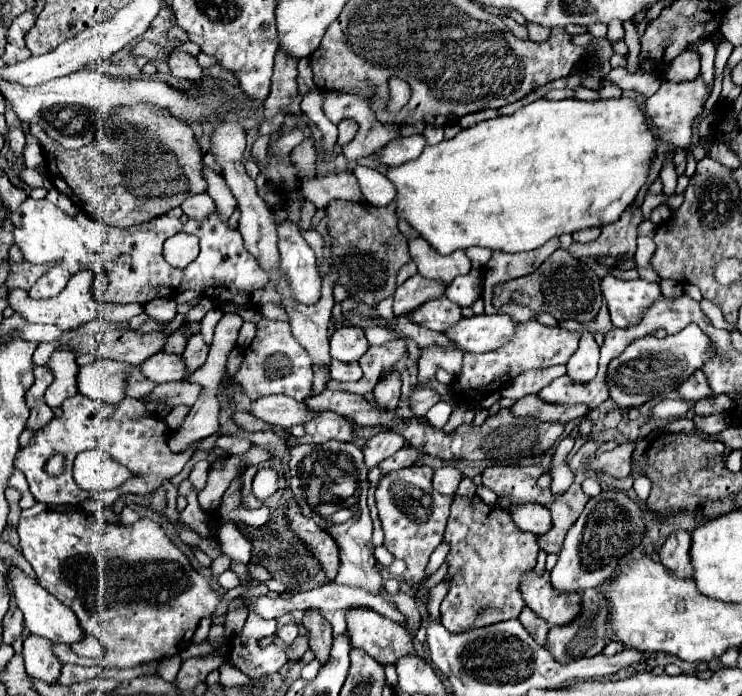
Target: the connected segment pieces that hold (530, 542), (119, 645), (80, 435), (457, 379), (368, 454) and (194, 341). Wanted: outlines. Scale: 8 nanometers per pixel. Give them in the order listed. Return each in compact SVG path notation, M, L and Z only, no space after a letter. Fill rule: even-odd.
M454 496L444 542L450 546L446 556L448 594L440 604L440 624L448 632L466 632L478 626L518 618L522 612L518 584L520 576L536 566L540 550L538 538L516 528L508 510L500 512L478 496Z
M46 510L34 518L20 518L20 524L18 524L18 536L20 536L20 548L22 548L22 554L24 558L32 564L34 572L36 572L36 578L38 582L50 592L54 594L64 606L68 606L76 618L78 618L78 624L80 628L84 630L84 634L92 634L96 636L102 646L104 646L104 656L100 660L96 660L98 666L102 668L136 668L140 664L146 664L146 662L152 662L152 660L162 660L162 658L170 658L170 656L176 656L180 652L184 652L190 642L192 642L192 636L194 636L194 630L198 626L198 622L204 618L204 616L214 616L216 614L216 608L218 604L224 600L224 596L220 596L204 576L200 576L188 562L188 558L184 556L184 552L174 546L170 542L170 538L166 536L166 532L162 530L160 524L152 522L150 518L140 518L138 522L130 524L130 526L116 526L116 524L110 524L106 522L100 514L94 514L94 512L84 512L84 510L76 510L76 512L54 512L54 510Z
M78 394L78 396L70 398L70 400L66 400L66 404L62 404L62 410L64 410L64 414L60 418L54 418L50 424L46 424L46 428L40 428L36 432L36 436L32 438L32 442L18 452L16 468L26 474L28 484L30 484L30 492L34 494L34 498L38 502L44 502L44 504L74 504L74 506L78 506L88 498L92 498L92 500L98 498L98 502L102 502L102 506L104 506L104 498L102 498L104 494L86 492L72 478L74 458L76 458L78 452L84 452L84 450L102 448L116 462L124 464L130 472L138 474L134 480L128 480L122 486L122 490L116 488L116 490L108 492L108 506L112 506L112 502L120 494L126 494L126 492L138 494L138 496L150 496L156 488L160 488L160 482L164 478L176 476L192 456L192 452L182 452L182 454L172 454L170 452L170 448L166 444L166 440L170 436L170 428L168 428L166 420L160 418L160 416L150 414L146 410L146 406L136 398L126 396L118 404L106 404L106 402L90 400L90 398ZM54 452L62 452L66 456L64 474L60 474L56 478L48 476L42 470L42 466L46 464L46 460Z
M536 320L524 322L518 326L518 332L514 334L514 340L510 340L510 344L506 344L494 352L484 352L484 354L466 352L462 372L458 376L454 376L450 390L460 402L466 402L466 398L480 400L488 392L502 388L508 380L512 380L514 376L518 376L524 370L530 370L530 368L540 370L540 368L548 368L554 364L566 364L568 358L576 352L578 342L580 342L580 332L570 332L560 326L550 328Z
M384 430L384 432L372 436L372 438L364 444L364 448L362 448L366 468L372 470L374 466L378 466L384 458L392 456L394 452L398 452L398 450L404 446L404 442L406 442L406 440L404 440L400 434L392 432L392 430Z
M194 334L188 344L186 344L186 350L182 354L182 358L186 360L186 368L188 368L188 374L194 372L196 368L200 368L204 362L206 362L206 356L210 352L210 346L204 342L202 334Z

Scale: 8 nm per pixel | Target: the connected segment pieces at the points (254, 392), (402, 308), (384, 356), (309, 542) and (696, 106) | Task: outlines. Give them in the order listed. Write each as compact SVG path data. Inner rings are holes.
M266 320L258 322L256 338L244 354L244 360L238 372L232 378L234 397L237 397L239 385L248 398L260 398L268 394L286 394L296 400L306 400L312 394L312 361L306 348L298 344L298 340L290 332L288 322Z
M422 274L410 276L402 286L394 292L394 314L412 312L426 304L426 300L436 300L444 296L442 280L428 280Z
M394 338L394 340L390 340L390 342L382 344L382 346L370 346L368 352L360 360L360 366L362 366L364 376L358 382L350 384L350 382L345 383L330 380L326 385L326 389L352 392L355 394L358 394L358 392L360 394L372 392L374 386L380 382L380 378L386 372L392 372L394 366L398 364L398 360L404 358L406 348L408 348L406 342L404 340L398 340L398 338Z
M294 500L288 502L286 516L292 522L292 530L302 538L302 542L310 548L310 552L320 560L322 570L330 580L334 580L338 566L340 566L340 556L338 556L338 546L332 536L328 536L322 528L314 524L314 520L302 516L298 504Z
M702 78L692 82L662 82L660 90L646 100L646 116L658 128L658 136L674 146L688 148L692 136L692 120L702 114L704 102L708 98L708 88L704 86Z

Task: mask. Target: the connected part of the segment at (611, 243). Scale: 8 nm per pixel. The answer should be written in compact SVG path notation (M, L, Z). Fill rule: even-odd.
M630 206L618 222L608 224L602 228L602 234L596 242L590 244L572 244L568 252L572 256L612 256L616 260L634 260L636 254L636 238L638 238L638 224L642 222L640 208Z

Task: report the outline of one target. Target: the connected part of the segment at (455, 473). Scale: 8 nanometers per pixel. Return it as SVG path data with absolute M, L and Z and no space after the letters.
M446 466L446 468L438 468L434 472L434 480L432 480L432 486L436 492L440 494L446 494L446 496L452 496L458 488L462 480L462 472L458 468L452 468L452 466Z

